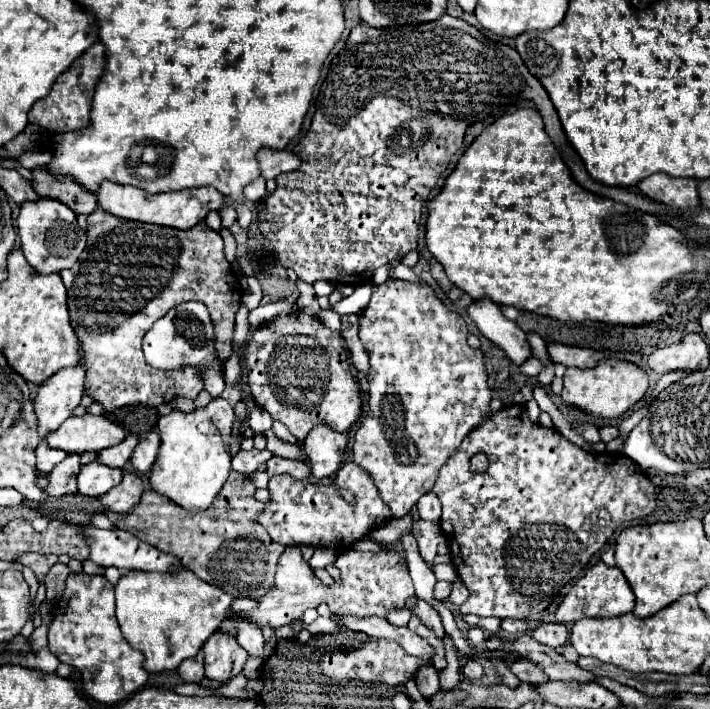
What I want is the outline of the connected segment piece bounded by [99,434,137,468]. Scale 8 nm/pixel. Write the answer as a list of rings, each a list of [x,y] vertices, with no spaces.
[[[129,434],[129,436],[125,436],[125,440],[121,440],[121,444],[101,450],[99,452],[99,462],[105,464],[105,466],[123,468],[129,462],[135,446],[137,446],[137,436],[135,434]]]

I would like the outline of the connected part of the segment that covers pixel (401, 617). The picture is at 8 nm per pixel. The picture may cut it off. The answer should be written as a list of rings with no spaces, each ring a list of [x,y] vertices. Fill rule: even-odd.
[[[403,608],[403,610],[395,610],[395,612],[391,612],[391,614],[387,616],[387,620],[389,620],[391,624],[395,624],[395,626],[407,626],[409,616],[411,616],[411,612],[409,612],[407,608]]]

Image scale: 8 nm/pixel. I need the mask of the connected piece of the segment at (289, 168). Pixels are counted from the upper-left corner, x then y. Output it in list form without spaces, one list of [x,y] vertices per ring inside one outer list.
[[[261,148],[257,152],[257,160],[261,164],[263,178],[275,178],[285,172],[293,172],[301,166],[299,156],[295,156],[289,150],[273,150],[273,148]]]

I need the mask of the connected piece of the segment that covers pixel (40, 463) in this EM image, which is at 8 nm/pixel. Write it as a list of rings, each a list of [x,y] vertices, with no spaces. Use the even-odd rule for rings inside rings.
[[[41,440],[39,446],[37,446],[37,470],[39,470],[41,474],[49,474],[65,456],[67,456],[65,452],[53,450],[53,448],[49,448],[49,446],[45,444],[45,440]]]

